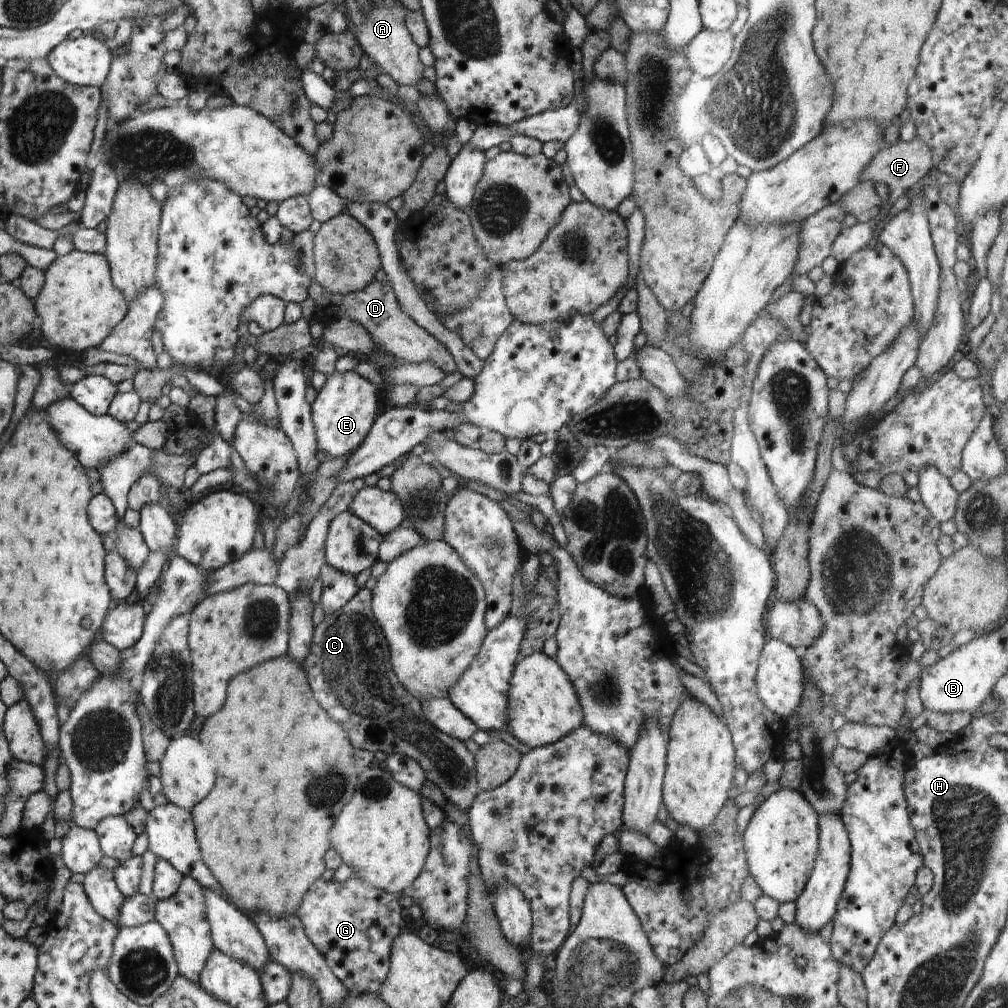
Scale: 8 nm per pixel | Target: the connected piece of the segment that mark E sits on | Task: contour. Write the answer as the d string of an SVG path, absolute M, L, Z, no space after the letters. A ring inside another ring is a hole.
M337 371L332 373L332 376L326 380L326 384L318 390L318 397L311 405L312 422L316 430L316 444L319 450L327 452L331 457L347 457L361 446L378 416L378 393L378 386L362 378L355 371L345 374Z

